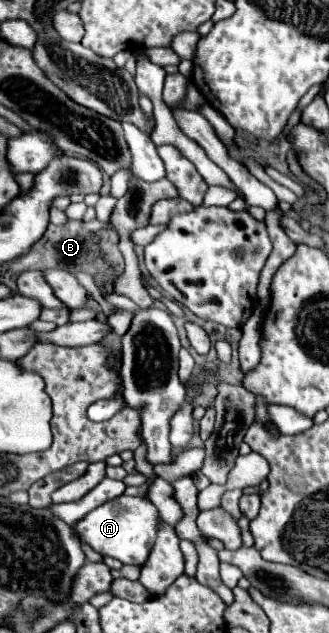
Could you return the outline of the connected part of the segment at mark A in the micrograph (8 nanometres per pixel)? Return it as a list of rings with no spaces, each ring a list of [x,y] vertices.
[[[118,496],[92,510],[80,522],[76,522],[76,534],[82,544],[88,544],[98,554],[112,556],[122,564],[140,566],[146,562],[150,548],[154,546],[156,522],[158,522],[158,510],[148,498]]]

